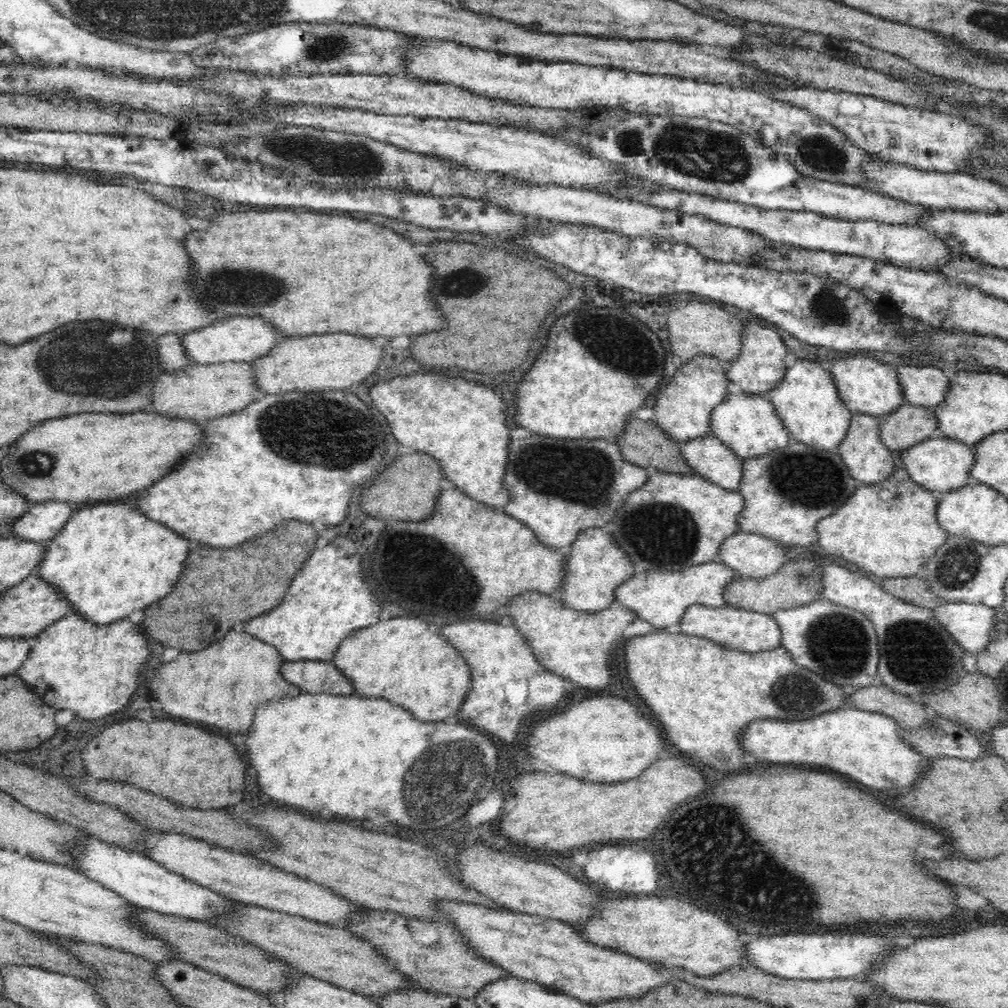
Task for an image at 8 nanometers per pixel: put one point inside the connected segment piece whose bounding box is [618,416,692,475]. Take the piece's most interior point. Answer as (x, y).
(643, 443)

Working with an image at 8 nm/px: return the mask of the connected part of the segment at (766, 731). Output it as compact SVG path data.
M842 706L800 722L754 720L742 734L742 748L760 762L818 764L876 790L908 788L916 782L916 770L926 758L904 743L901 732L896 721L884 714Z

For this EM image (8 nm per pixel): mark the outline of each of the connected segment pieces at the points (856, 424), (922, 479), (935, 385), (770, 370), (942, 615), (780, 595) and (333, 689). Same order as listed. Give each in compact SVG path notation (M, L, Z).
M852 413L844 440L840 442L837 449L852 478L861 486L882 482L895 470L892 451L886 448L878 437L880 424L881 418L879 417L871 414Z
M939 434L906 448L904 454L902 454L904 470L916 484L923 486L937 499L945 491L964 486L967 481L971 480L968 468L972 466L972 462L973 446L968 446L956 439L946 439Z
M896 366L896 380L907 404L931 411L944 398L949 376L936 366Z
M754 321L744 322L740 328L740 348L737 358L732 361L732 367L725 372L725 380L728 380L728 384L736 384L744 393L764 395L784 378L787 368L784 358L789 350L780 334L772 327L765 327Z
M943 602L933 609L934 619L952 635L967 654L976 655L988 644L988 634L995 626L995 611L968 602Z
M789 559L782 567L768 574L762 579L734 578L724 586L724 602L728 606L740 607L744 610L752 610L764 614L774 614L776 610L786 610L789 607L804 606L813 599L823 598L820 593L820 577L817 572L820 566L816 566L812 560Z
M284 661L280 666L280 674L302 693L342 696L354 693L352 683L332 661Z

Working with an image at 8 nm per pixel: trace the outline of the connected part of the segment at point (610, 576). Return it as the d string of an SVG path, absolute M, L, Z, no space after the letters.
M605 527L580 530L570 544L564 562L561 586L556 596L565 607L584 612L604 610L610 606L616 586L620 586L620 583L636 572L628 555L614 544Z

